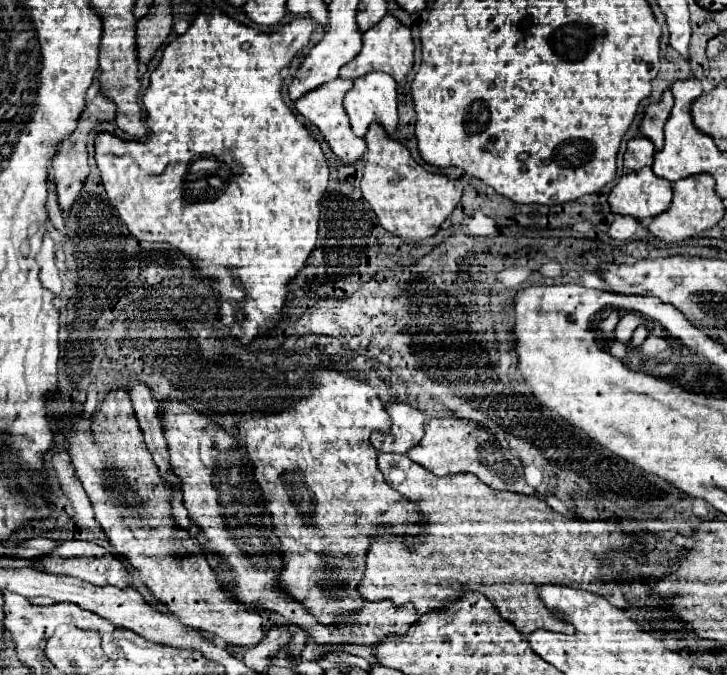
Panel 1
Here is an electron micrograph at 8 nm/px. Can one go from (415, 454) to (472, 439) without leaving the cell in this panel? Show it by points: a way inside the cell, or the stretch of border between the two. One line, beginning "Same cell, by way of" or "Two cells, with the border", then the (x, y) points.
Same cell, by way of (446, 446)

